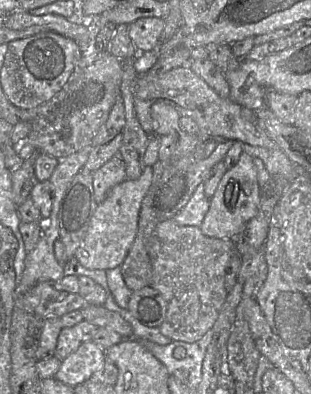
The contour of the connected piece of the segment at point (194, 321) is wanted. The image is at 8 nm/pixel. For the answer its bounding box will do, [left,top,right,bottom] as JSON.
[146,219,235,343]

